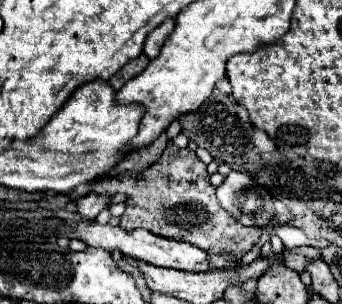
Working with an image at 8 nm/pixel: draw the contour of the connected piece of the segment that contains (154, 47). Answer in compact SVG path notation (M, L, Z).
M173 18L165 20L161 26L157 26L145 40L145 48L143 52L149 56L149 58L155 58L163 46L163 42L169 38L169 34L173 32Z

